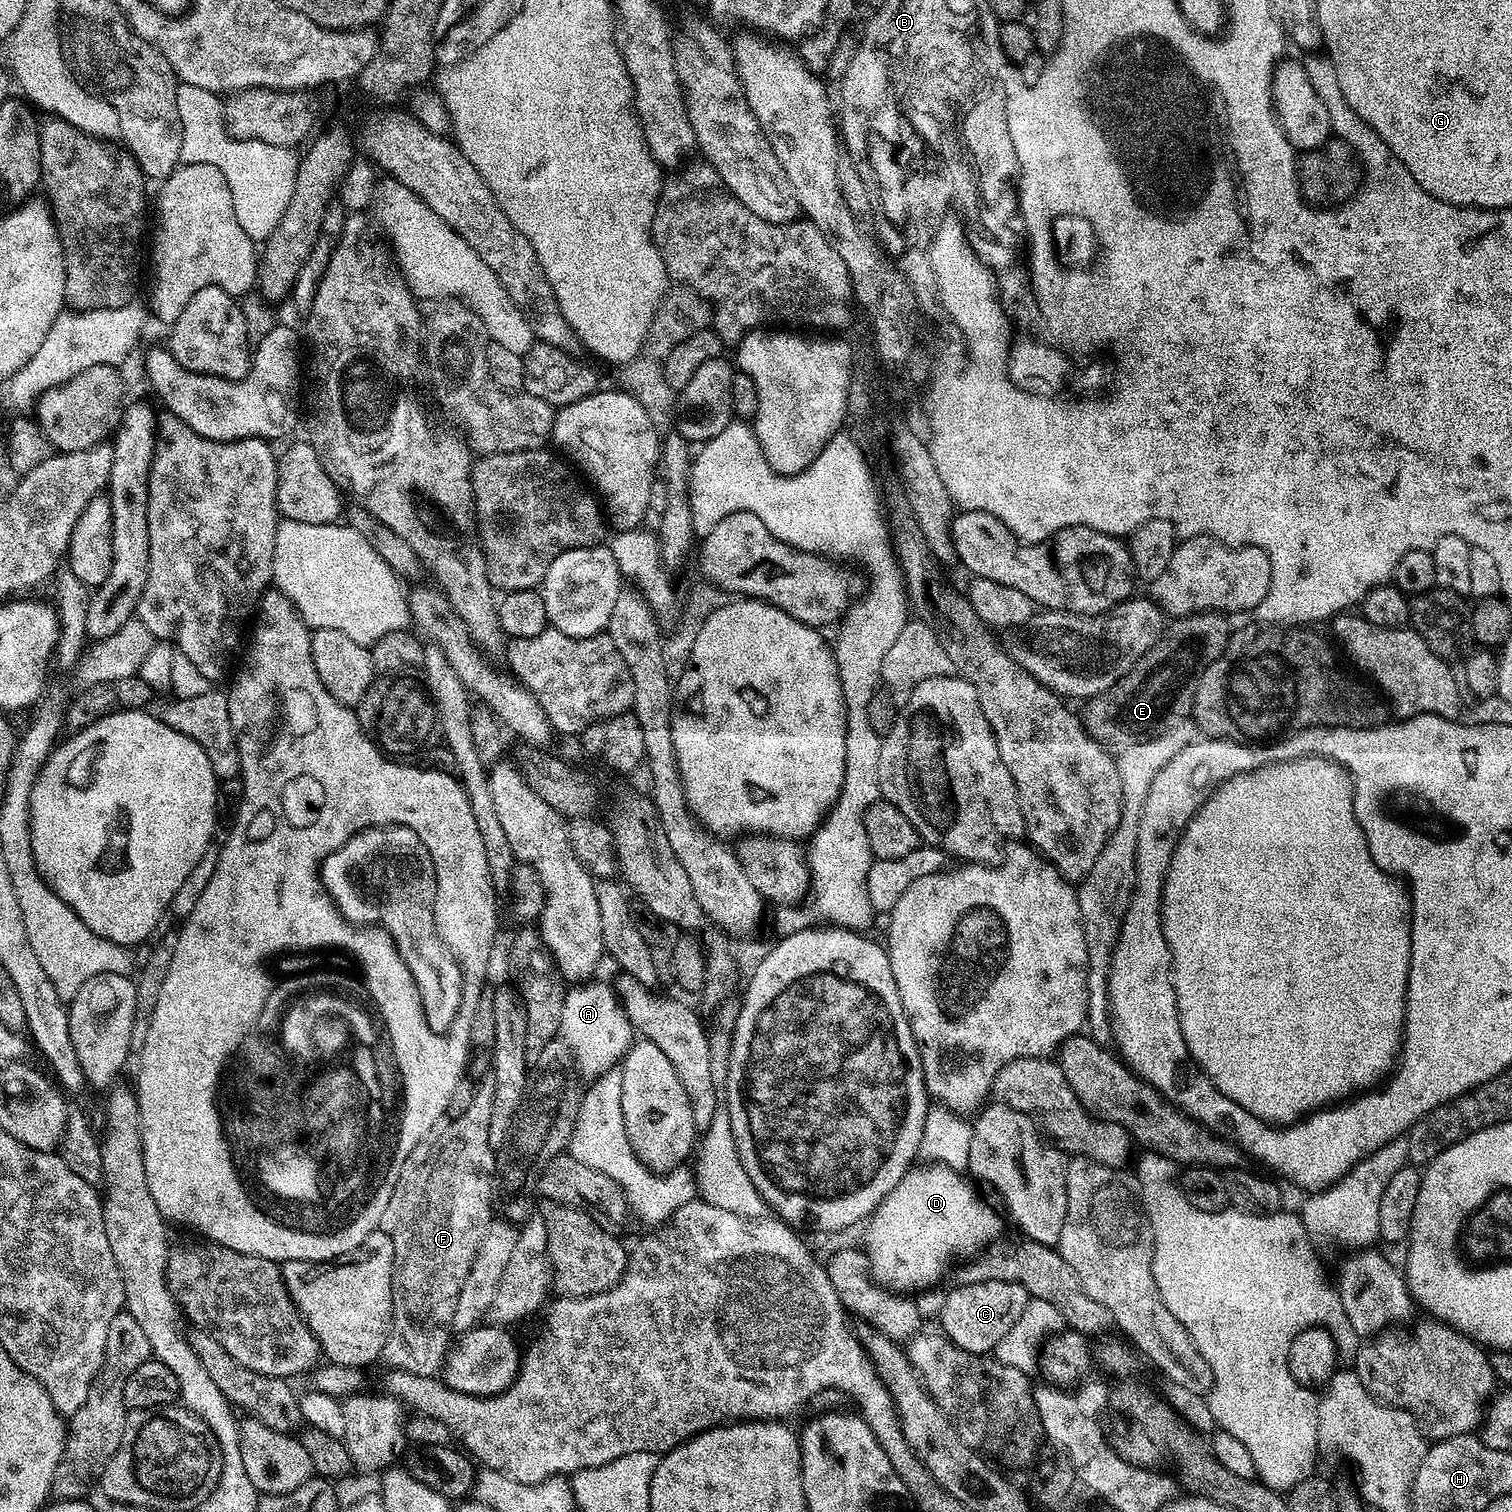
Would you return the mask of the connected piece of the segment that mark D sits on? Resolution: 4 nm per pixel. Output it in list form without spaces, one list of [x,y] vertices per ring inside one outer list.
[[[912,1166],[904,1177],[884,1196],[884,1208],[877,1208],[877,1214],[867,1217],[868,1240],[876,1248],[901,1248],[903,1258],[910,1262],[923,1286],[929,1286],[939,1278],[940,1274],[952,1264],[952,1256],[959,1252],[981,1251],[982,1240],[987,1236],[996,1236],[1000,1232],[1000,1220],[983,1204],[976,1200],[972,1188],[963,1180],[959,1171],[943,1166],[928,1166],[918,1168]]]

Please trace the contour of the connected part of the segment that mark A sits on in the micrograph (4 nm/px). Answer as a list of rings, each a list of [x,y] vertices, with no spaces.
[[[585,983],[567,993],[562,1006],[560,1036],[572,1054],[572,1063],[585,1081],[597,1080],[623,1061],[634,1043],[634,1029],[624,1012],[613,985]]]

